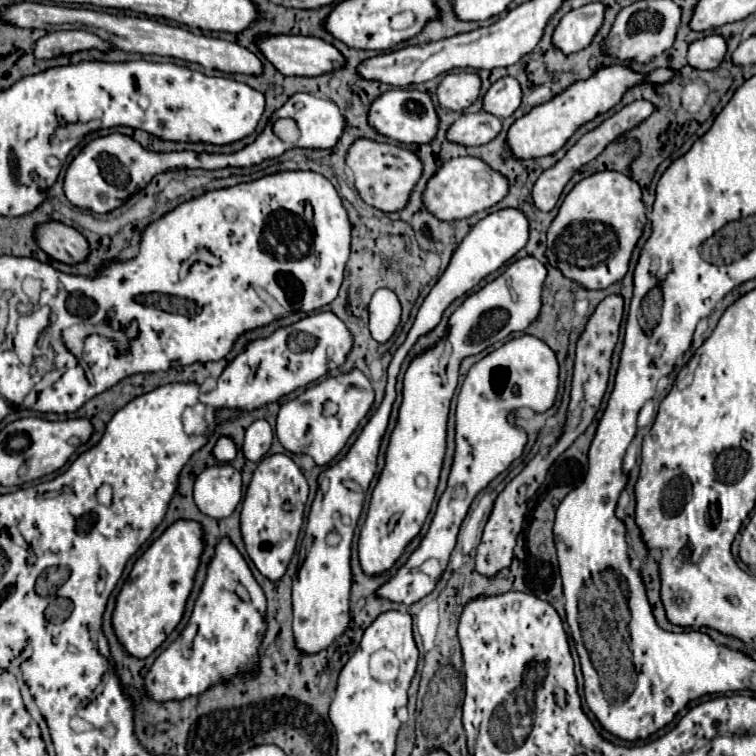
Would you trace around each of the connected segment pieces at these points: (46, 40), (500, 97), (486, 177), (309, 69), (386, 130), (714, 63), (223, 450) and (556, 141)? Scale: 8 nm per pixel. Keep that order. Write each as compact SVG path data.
M54 31L46 33L40 37L34 45L34 57L38 59L52 59L58 55L70 55L82 49L110 49L112 45L102 41L100 37L94 37L92 33L82 33L82 31Z
M502 77L490 85L482 97L482 109L494 117L510 117L522 99L522 89L514 77Z
M454 157L428 179L422 193L424 207L440 221L456 221L480 213L506 197L506 179L476 157Z
M264 35L254 39L258 51L282 73L282 75L300 75L300 77L316 77L344 65L344 57L330 43L316 37L300 37L300 35Z
M390 89L382 93L376 101L372 101L368 109L368 123L380 135L404 145L430 143L438 129L438 117L434 113L432 99L426 93L416 91L416 89Z
M710 35L690 45L688 65L700 71L708 71L718 67L724 55L726 55L726 41L720 35Z
M222 435L222 437L216 441L214 449L212 449L212 455L214 455L220 463L230 463L230 461L236 457L236 453L238 453L236 443L234 443L232 437L228 437L228 435Z
M622 65L600 69L590 79L576 81L562 95L550 99L548 103L542 103L542 105L534 107L530 113L526 113L524 117L516 119L510 125L508 133L506 133L506 145L510 149L510 155L514 159L536 159L536 157L544 157L544 155L556 153L566 143L566 139L570 139L570 135L582 123L586 123L586 121L594 119L596 115L606 113L608 109L612 109L632 85L642 83L642 81L666 83L670 79L672 79L672 71L670 69L656 69L656 71L648 73L646 77L640 75L640 73L634 73L634 71L630 71L628 67L622 67Z

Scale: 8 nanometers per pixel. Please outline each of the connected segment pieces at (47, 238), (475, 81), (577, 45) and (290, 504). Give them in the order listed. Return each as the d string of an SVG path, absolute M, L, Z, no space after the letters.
M60 221L40 223L34 231L34 237L42 251L62 263L80 263L88 255L88 241L84 235Z
M470 71L448 73L436 89L438 105L444 109L462 111L478 99L480 85L482 81L476 73L470 73Z
M590 3L580 9L568 11L552 33L554 49L562 51L564 55L570 55L588 47L592 37L602 25L602 17L604 17L604 5L600 3Z
M268 455L258 463L242 503L242 539L260 573L273 582L283 577L296 551L298 533L304 525L306 499L306 477L288 455Z

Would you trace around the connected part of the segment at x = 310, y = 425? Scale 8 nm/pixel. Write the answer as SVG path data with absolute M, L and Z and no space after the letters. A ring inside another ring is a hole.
M352 369L340 377L328 377L280 407L276 437L288 451L306 453L316 461L316 465L326 465L342 451L348 437L370 411L372 403L374 389L360 369Z

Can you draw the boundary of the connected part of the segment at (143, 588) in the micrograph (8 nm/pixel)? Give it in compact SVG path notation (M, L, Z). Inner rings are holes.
M176 521L134 563L112 611L114 633L128 655L146 659L180 623L186 599L194 585L194 573L200 565L202 549L202 527L196 521Z

